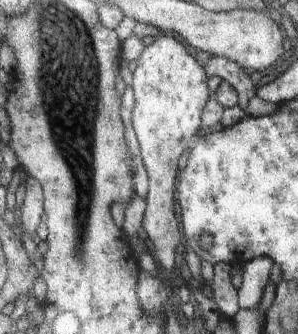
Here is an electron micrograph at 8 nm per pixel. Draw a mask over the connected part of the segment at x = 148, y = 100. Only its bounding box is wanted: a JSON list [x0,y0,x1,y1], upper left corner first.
[132,34,213,272]

